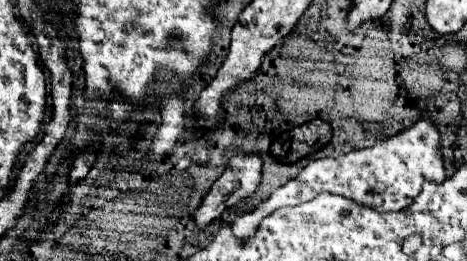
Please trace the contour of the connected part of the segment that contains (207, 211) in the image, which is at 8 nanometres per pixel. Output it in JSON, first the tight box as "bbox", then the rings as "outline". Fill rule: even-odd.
{"bbox":[195,154,261,228],"outline":[[[235,154],[211,186],[209,194],[203,198],[199,210],[195,212],[195,222],[205,228],[209,222],[219,218],[225,208],[253,194],[261,182],[261,168],[261,154]]]}

